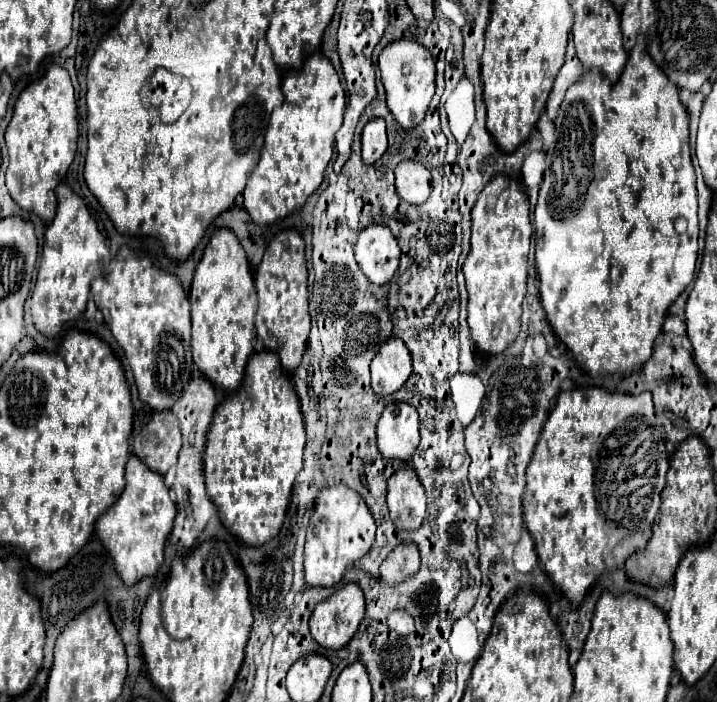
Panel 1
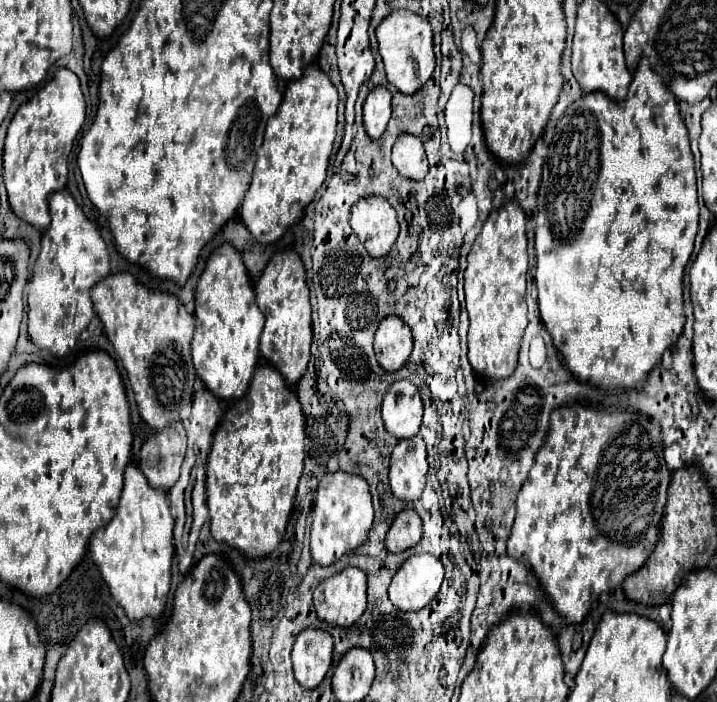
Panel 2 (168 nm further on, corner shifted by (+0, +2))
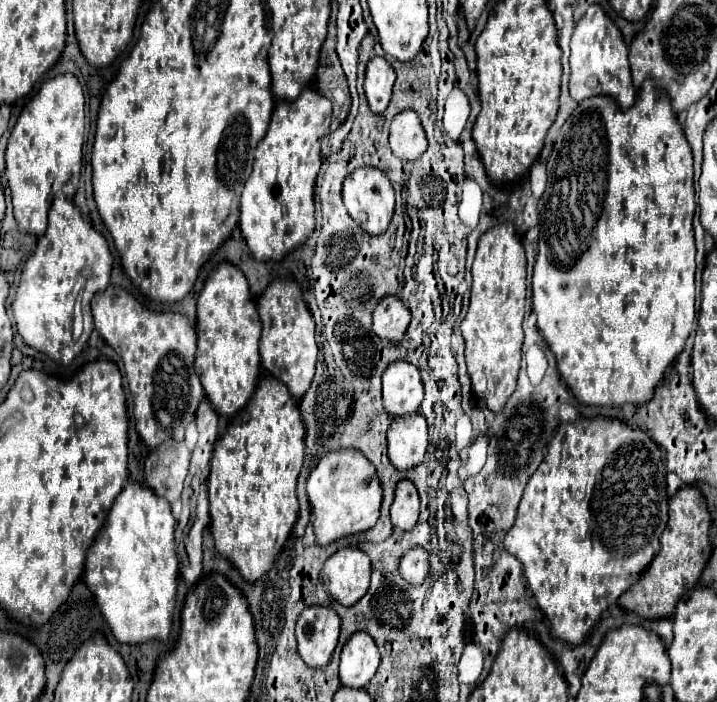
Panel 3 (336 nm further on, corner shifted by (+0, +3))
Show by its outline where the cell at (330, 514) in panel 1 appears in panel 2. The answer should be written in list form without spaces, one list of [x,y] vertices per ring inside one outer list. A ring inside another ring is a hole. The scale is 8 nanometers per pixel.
[[[343,470],[329,472],[319,482],[315,502],[313,502],[313,522],[311,522],[311,554],[313,560],[321,566],[333,564],[339,556],[359,548],[371,530],[373,524],[373,504],[369,484],[363,476],[349,474]]]

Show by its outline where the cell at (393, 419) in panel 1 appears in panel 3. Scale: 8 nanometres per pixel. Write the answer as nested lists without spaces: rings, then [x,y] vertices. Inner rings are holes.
[[[407,361],[391,363],[383,373],[383,407],[391,417],[415,415],[425,389],[419,369]]]

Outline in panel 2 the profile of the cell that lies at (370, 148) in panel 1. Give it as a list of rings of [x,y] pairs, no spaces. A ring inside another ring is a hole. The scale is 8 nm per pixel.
[[[375,86],[365,98],[363,106],[363,124],[367,134],[377,140],[391,118],[391,92],[385,86]]]

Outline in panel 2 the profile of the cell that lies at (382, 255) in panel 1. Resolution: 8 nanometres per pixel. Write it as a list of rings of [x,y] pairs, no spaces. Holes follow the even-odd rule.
[[[383,196],[359,198],[351,208],[351,228],[371,256],[387,256],[399,234],[397,212]]]

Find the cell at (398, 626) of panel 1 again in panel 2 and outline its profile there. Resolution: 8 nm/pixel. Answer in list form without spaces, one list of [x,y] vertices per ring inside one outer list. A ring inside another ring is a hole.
[[[431,552],[409,556],[397,570],[389,586],[391,602],[403,612],[425,608],[439,592],[443,582],[443,562]]]

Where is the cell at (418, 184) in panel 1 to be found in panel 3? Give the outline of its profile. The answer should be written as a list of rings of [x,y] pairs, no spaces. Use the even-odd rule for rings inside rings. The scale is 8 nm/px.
[[[411,109],[401,111],[393,119],[391,133],[389,133],[389,145],[391,145],[393,155],[403,161],[415,161],[423,157],[423,153],[427,151],[427,139],[425,139],[425,131],[415,111]]]

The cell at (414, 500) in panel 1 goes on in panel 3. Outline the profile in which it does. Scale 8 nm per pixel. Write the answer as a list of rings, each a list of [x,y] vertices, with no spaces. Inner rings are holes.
[[[421,413],[393,419],[389,433],[389,461],[399,473],[415,469],[423,463],[427,451],[427,423]]]

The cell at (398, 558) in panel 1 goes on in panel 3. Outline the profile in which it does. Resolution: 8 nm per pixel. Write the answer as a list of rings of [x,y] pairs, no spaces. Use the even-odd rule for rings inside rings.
[[[401,481],[391,505],[391,523],[397,531],[411,531],[419,519],[419,495],[411,481]]]

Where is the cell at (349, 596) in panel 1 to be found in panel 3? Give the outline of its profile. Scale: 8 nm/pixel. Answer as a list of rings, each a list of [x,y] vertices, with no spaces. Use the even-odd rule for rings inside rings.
[[[341,549],[327,559],[321,571],[321,583],[339,605],[353,607],[369,589],[369,565],[369,557],[359,549]]]

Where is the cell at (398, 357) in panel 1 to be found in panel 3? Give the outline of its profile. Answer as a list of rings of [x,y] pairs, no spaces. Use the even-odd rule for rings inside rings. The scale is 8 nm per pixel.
[[[385,297],[373,311],[373,333],[385,343],[401,343],[411,321],[409,309],[397,297]]]

